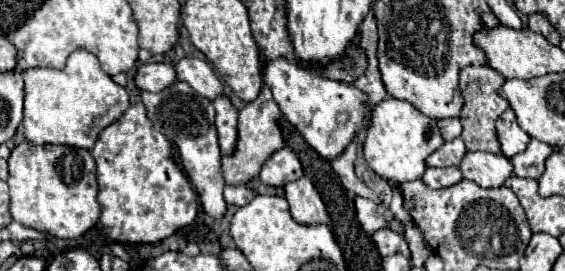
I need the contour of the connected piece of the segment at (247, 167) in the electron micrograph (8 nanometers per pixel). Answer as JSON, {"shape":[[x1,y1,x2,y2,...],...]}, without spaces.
{"shape":[[263,86,261,94,257,96,257,100,249,102,243,110,239,110,239,124,237,124,237,142,235,142,235,150,229,156,221,156,221,170,223,170,223,178,225,184,247,184,251,178,255,178,263,166,263,162,277,150,281,150,285,146,285,140,281,136,281,128,277,124,281,112,277,108,277,104,273,102,271,90,267,86]]}

